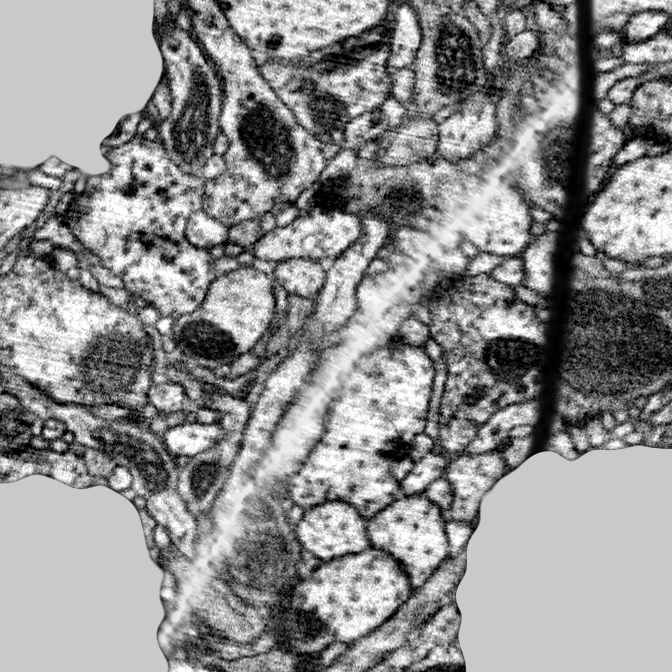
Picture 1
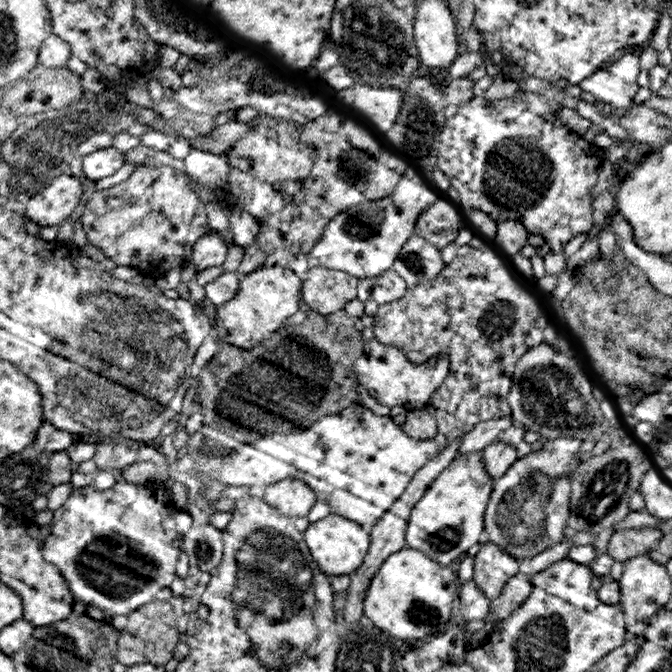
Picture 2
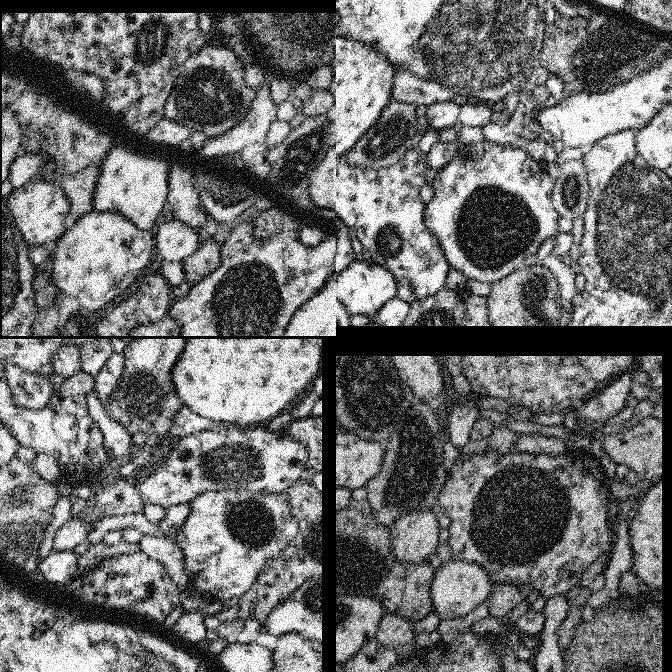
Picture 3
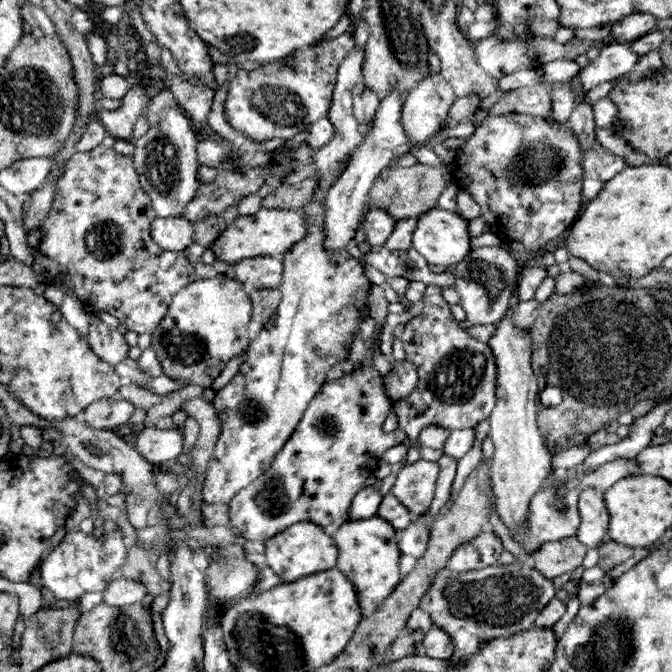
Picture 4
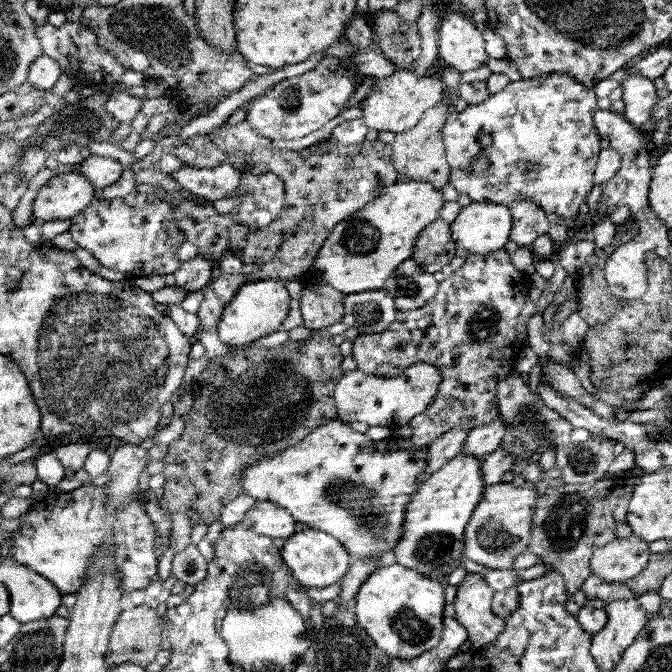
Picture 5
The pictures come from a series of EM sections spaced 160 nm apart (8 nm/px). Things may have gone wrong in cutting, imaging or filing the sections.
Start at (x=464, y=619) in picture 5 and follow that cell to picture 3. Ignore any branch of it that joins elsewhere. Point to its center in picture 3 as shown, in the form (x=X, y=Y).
(x=185, y=203)

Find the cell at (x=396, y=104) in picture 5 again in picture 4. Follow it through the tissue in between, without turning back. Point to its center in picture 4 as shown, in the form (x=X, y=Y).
(x=279, y=100)

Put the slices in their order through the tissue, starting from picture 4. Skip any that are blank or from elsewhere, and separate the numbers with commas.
4, 1, 3, 2, 5

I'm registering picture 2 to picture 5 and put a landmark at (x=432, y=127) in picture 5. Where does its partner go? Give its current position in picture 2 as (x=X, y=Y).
(x=422, y=134)

